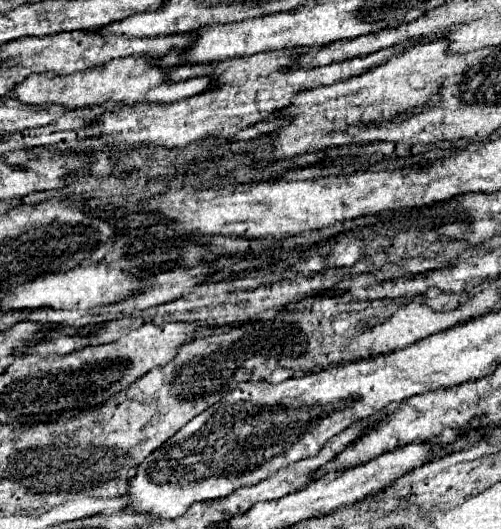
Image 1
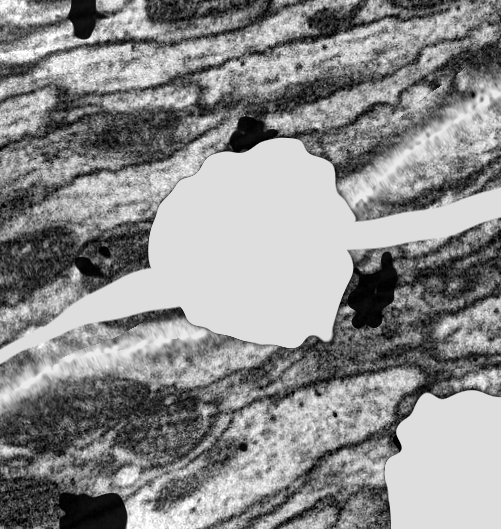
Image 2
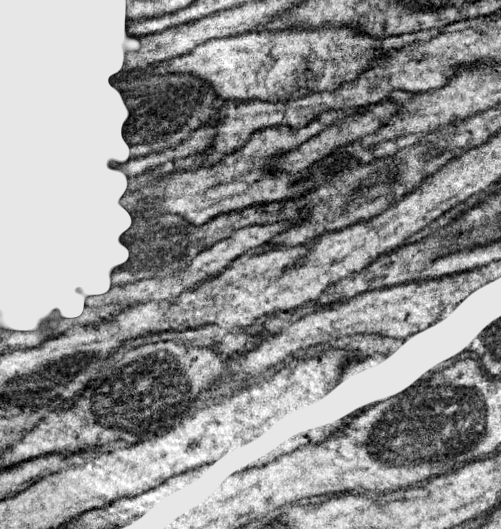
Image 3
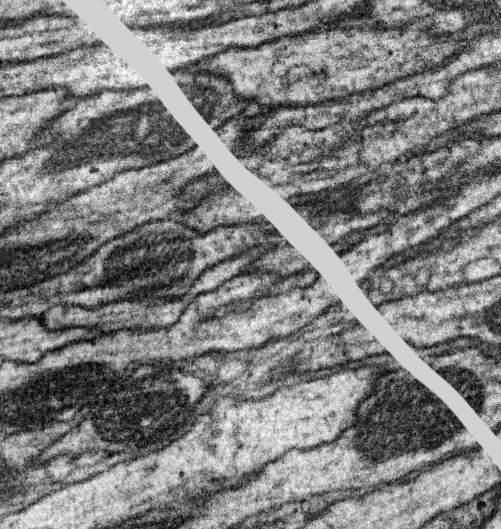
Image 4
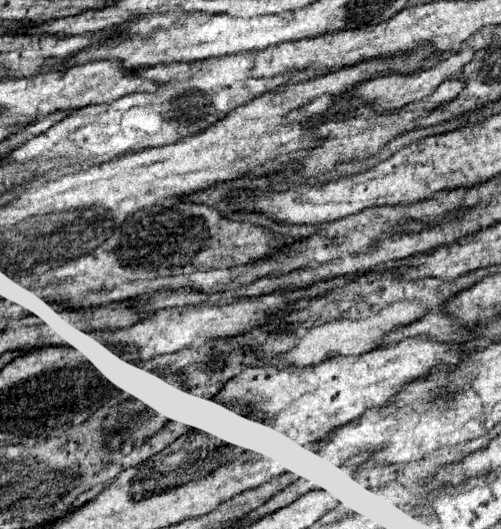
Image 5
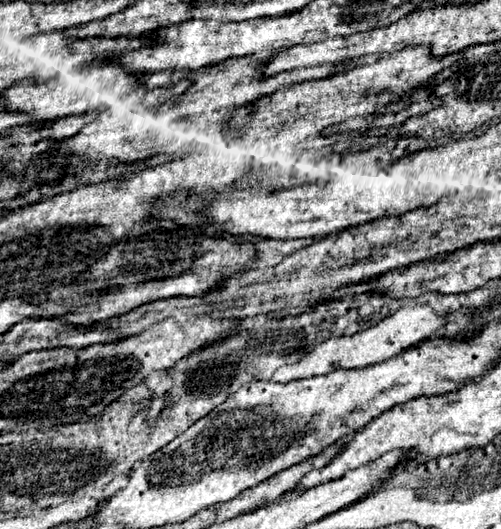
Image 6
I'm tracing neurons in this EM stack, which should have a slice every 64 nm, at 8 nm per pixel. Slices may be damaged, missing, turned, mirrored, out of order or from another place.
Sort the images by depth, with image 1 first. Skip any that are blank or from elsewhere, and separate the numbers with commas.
1, 6, 5, 2, 4, 3

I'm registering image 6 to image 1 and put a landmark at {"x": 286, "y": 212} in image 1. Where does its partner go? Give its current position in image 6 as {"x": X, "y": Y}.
{"x": 292, "y": 214}

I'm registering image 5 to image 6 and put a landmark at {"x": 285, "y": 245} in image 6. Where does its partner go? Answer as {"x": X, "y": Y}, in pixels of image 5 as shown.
{"x": 284, "y": 233}

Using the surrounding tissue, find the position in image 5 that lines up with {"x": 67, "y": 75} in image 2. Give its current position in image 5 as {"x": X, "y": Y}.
{"x": 108, "y": 49}

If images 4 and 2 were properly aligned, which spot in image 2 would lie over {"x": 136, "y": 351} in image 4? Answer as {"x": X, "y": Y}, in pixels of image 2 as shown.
{"x": 159, "y": 374}

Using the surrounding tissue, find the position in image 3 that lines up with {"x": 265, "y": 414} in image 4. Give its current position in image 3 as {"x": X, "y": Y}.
{"x": 267, "y": 394}

